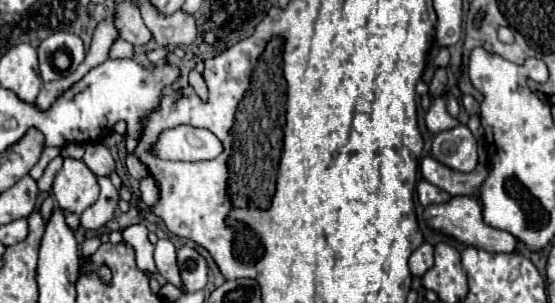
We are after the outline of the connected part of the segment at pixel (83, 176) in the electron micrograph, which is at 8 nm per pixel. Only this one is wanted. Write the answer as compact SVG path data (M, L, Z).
M65 159L53 181L53 197L61 211L81 215L99 199L97 177L85 167L83 161Z

